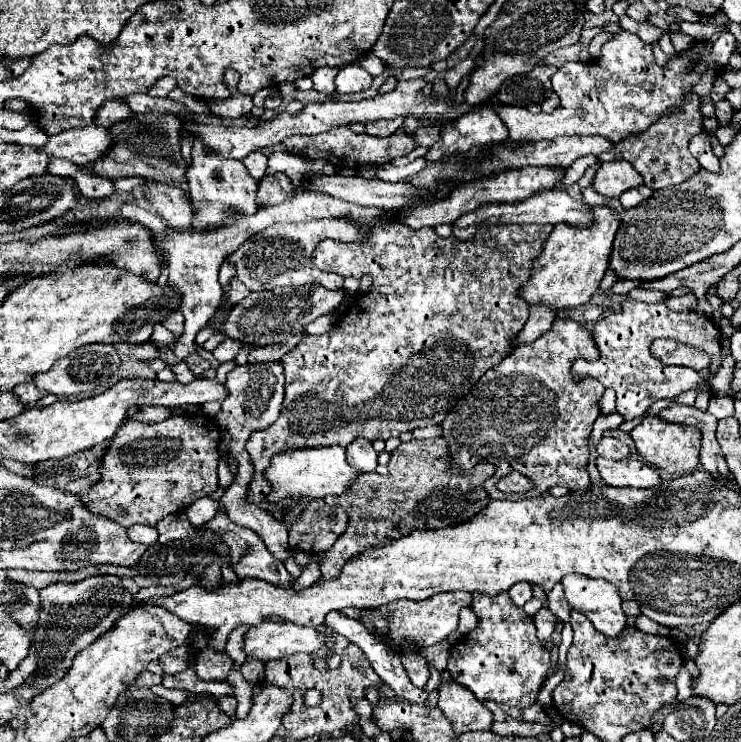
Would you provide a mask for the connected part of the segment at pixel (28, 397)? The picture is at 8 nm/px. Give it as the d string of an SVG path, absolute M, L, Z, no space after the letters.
M34 382L20 384L20 386L16 386L12 392L18 396L18 400L20 400L22 404L34 404L36 400L40 400L40 398L42 398L42 394L34 388Z

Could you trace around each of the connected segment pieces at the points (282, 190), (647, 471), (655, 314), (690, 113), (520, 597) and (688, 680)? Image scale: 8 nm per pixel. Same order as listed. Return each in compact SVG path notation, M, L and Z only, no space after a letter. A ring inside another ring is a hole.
M278 172L278 174L266 174L264 178L260 178L260 186L258 186L258 206L270 206L270 204L280 204L284 200L292 200L296 196L296 188L292 184L292 180Z
M596 456L596 468L600 470L600 476L608 486L628 486L628 488L658 488L662 484L662 478L656 468L648 466L642 460L606 460L602 456Z
M622 302L620 310L610 312L608 316L604 316L602 320L598 320L592 328L592 338L596 342L596 348L600 352L600 358L593 362L588 362L583 358L574 361L572 372L576 374L576 378L584 378L584 376L592 376L596 378L604 388L614 388L616 392L616 412L620 412L624 416L624 420L634 420L644 416L644 412L652 406L652 402L660 400L660 398L676 398L678 394L696 388L700 382L708 382L710 374L716 372L720 368L720 342L712 340L712 330L716 330L714 322L706 316L700 316L698 312L672 312L668 310L664 304L644 304L644 302ZM656 338L674 338L676 342L694 346L698 350L704 350L712 360L710 360L710 368L704 370L694 370L688 366L666 366L660 360L656 360L650 354L650 344Z
M688 94L688 102L684 102L684 106L680 108L680 114L664 116L658 122L654 122L646 132L636 134L632 138L630 136L624 138L622 142L614 144L612 152L602 154L600 160L602 162L614 162L614 160L630 162L640 172L644 184L650 186L652 190L676 186L688 180L700 168L700 164L688 150L688 142L694 134L700 134L702 130L704 126L702 126L702 114L700 114L700 98L692 98L692 94Z
M520 582L520 584L512 586L512 588L508 590L508 594L510 594L512 604L518 606L518 608L522 608L522 606L532 598L532 588L530 588L528 582Z
M684 666L676 676L676 684L678 684L678 702L686 700L694 692L694 680Z

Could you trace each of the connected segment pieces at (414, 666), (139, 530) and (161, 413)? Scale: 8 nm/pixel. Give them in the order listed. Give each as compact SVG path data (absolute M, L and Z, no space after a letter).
M406 650L400 654L402 658L402 664L404 664L404 670L406 674L410 676L412 684L416 688L424 688L424 684L428 682L430 678L430 672L428 672L428 664L424 660L424 656L418 652L418 650Z
M132 526L128 528L128 538L140 544L154 544L158 540L158 532L154 526Z
M142 406L140 412L134 416L138 418L138 422L146 422L146 424L154 424L154 422L164 422L168 416L172 416L172 408L168 406Z

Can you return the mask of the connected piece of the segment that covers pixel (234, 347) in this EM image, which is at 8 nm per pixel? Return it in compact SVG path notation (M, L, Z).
M226 338L224 342L220 342L220 346L216 346L216 350L212 352L214 358L218 362L230 362L236 358L236 354L242 350L244 344L240 344L238 340L232 340L232 338Z

